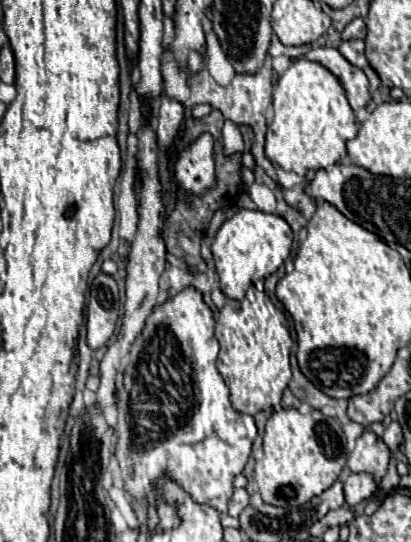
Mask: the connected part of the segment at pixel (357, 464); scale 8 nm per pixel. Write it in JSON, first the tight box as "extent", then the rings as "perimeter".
{"extent":[348,431,390,483],"perimeter":[[[366,431],[358,437],[352,455],[348,457],[348,469],[352,473],[370,473],[376,483],[386,475],[390,461],[390,449],[386,443],[376,437],[372,431]]]}

